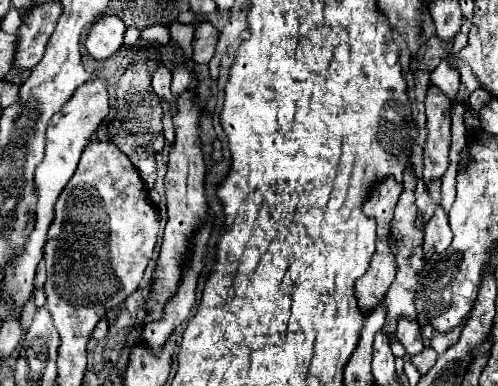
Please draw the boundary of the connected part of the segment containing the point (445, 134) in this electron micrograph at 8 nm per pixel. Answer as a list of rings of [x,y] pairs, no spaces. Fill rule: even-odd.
[[[436,86],[426,94],[426,118],[428,138],[424,144],[424,184],[444,176],[450,166],[450,118],[448,108],[452,100],[446,98]]]

